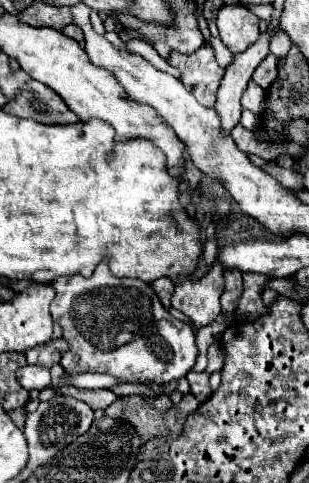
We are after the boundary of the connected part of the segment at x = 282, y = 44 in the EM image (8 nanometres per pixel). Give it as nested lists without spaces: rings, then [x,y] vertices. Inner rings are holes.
[[[279,27],[278,30],[276,30],[276,34],[271,38],[269,50],[278,58],[278,62],[280,62],[282,58],[286,58],[286,54],[288,54],[288,50],[290,50],[290,38],[288,38]]]

